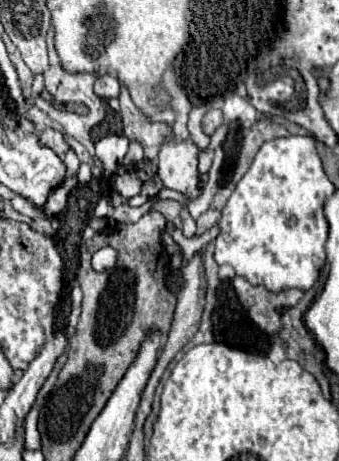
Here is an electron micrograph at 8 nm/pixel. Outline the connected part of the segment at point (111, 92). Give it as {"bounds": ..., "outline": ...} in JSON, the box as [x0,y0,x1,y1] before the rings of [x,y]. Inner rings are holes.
{"bounds":[95,76,119,100],"outline":[[[99,76],[95,82],[95,94],[103,100],[111,100],[119,96],[119,82],[113,80],[113,76]]]}

